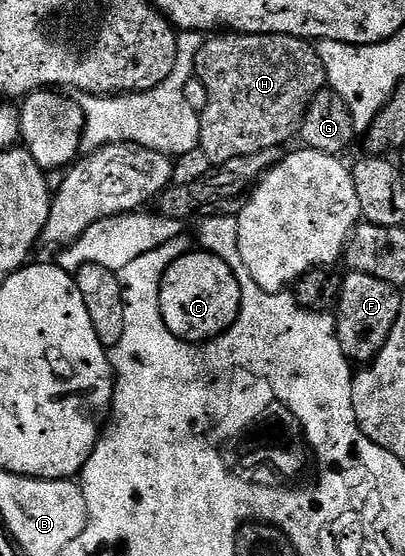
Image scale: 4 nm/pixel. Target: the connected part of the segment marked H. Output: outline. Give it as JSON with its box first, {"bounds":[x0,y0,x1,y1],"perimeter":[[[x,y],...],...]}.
{"bounds":[194,31,327,166],"perimeter":[[[223,31],[218,35],[211,35],[204,40],[201,51],[195,60],[194,76],[198,77],[208,91],[208,103],[203,112],[199,113],[199,148],[205,155],[209,155],[212,166],[225,163],[229,159],[237,159],[241,155],[253,155],[257,151],[266,149],[276,149],[286,146],[286,141],[290,137],[294,138],[298,134],[301,123],[305,119],[305,111],[309,103],[327,85],[327,72],[319,58],[319,50],[310,40],[294,37],[293,35],[281,35],[280,33],[236,33],[234,31]]]}

